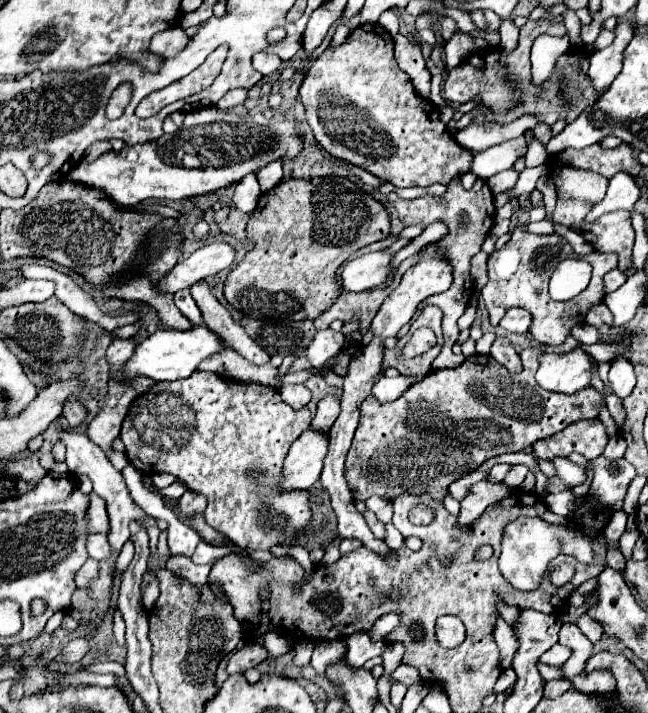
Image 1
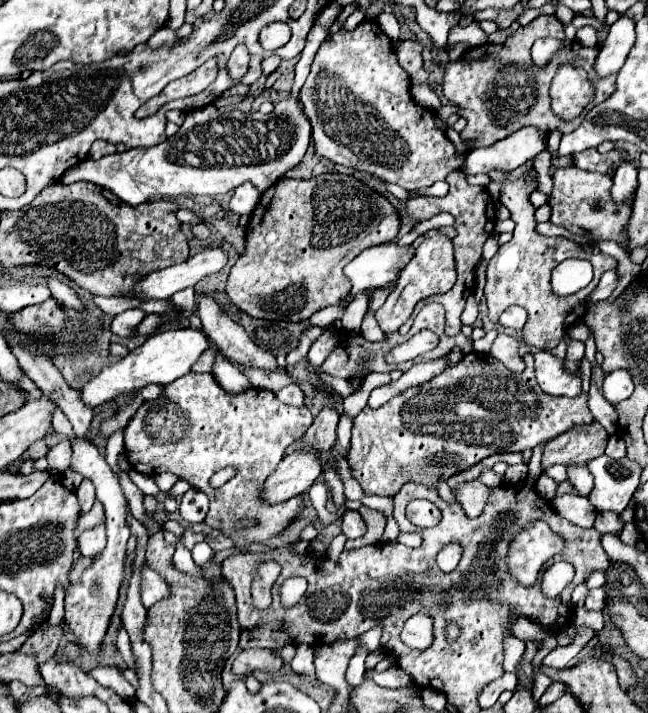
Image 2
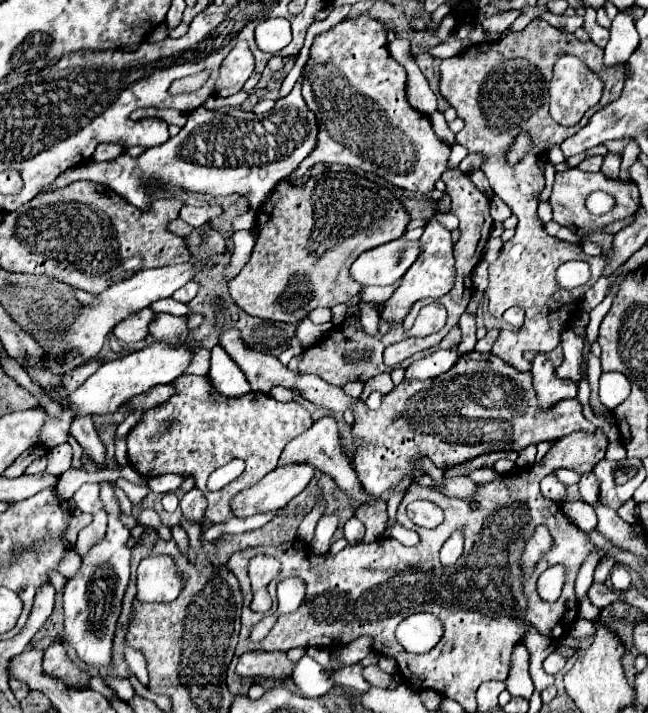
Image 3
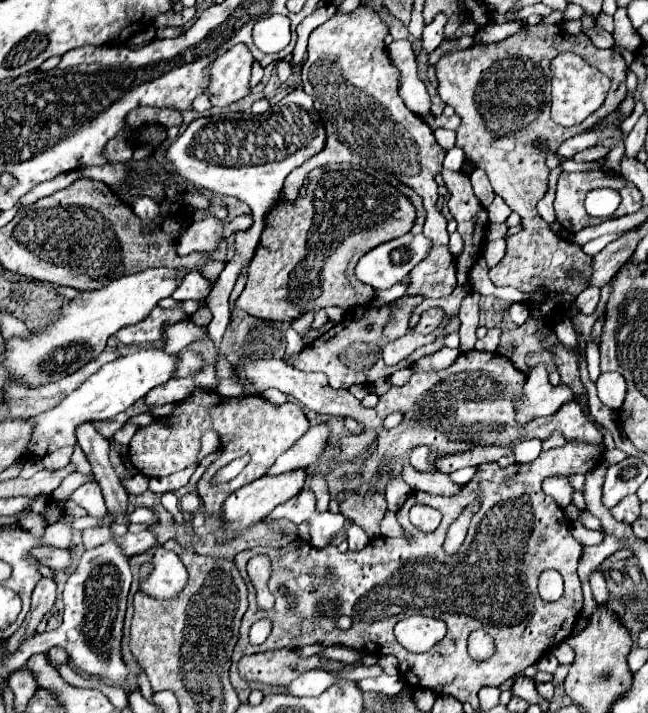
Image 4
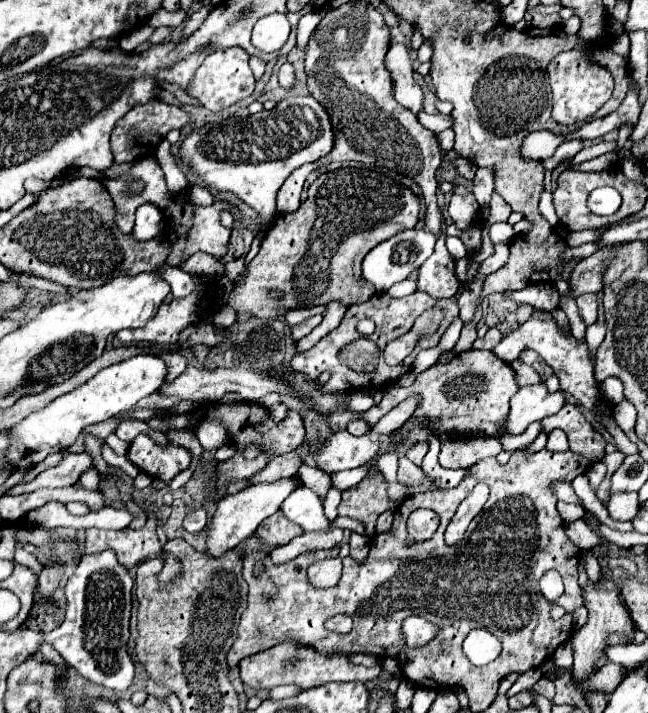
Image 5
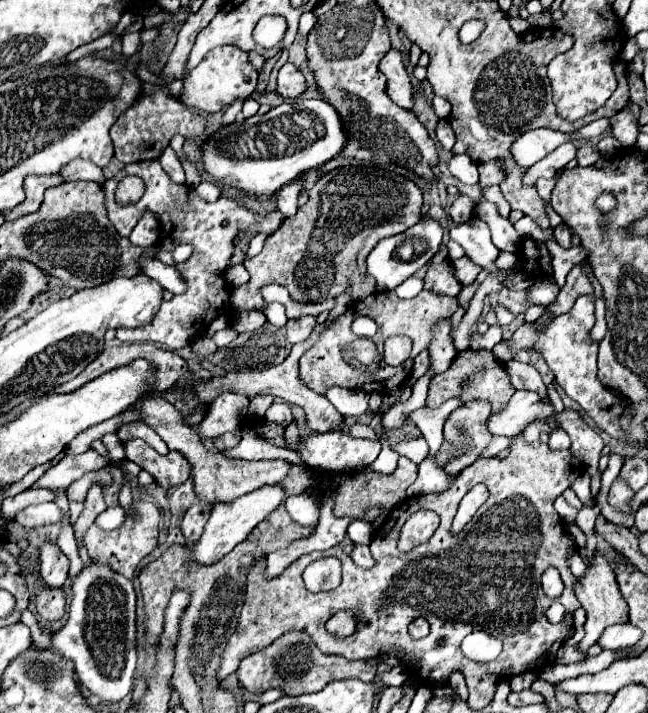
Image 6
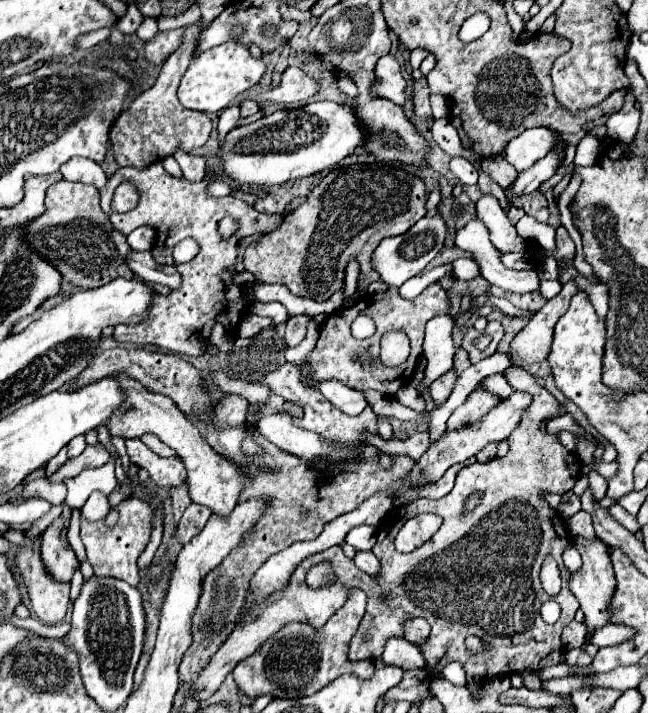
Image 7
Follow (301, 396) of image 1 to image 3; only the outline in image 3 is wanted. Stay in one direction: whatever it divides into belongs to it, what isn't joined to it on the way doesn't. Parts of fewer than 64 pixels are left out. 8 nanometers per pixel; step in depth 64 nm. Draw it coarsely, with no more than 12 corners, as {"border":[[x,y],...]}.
{"border":[[282,386],[272,388],[268,394],[280,402],[296,400],[294,390]]}

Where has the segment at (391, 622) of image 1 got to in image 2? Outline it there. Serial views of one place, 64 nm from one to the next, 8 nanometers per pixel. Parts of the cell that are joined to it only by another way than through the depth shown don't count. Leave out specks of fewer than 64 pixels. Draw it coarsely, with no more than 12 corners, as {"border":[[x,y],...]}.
{"border":[[384,626],[370,628],[360,636],[370,652],[380,648]]}

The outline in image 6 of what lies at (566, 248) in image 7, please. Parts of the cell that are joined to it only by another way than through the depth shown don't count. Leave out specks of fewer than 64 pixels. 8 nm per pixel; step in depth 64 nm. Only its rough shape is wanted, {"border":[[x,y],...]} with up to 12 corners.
{"border":[[566,224],[554,228],[554,238],[562,248],[570,248]]}

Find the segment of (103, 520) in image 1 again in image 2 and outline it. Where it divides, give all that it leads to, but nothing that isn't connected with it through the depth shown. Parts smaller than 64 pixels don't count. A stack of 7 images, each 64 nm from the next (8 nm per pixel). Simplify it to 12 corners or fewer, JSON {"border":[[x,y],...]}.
{"border":[[96,500],[90,512],[80,514],[76,534],[104,522],[104,506]]}

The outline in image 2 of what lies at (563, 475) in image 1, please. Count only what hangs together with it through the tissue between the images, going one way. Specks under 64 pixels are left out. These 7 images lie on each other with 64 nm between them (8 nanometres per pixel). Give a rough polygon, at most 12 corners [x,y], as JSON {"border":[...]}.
{"border":[[566,466],[568,482],[588,496],[592,474],[584,466]]}

